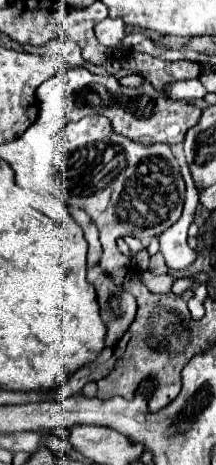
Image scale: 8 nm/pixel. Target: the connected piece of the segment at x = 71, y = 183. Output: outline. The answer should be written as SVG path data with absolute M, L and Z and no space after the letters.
M88 115L76 123L66 123L58 135L62 139L62 149L66 151L64 167L58 173L66 189L66 205L84 209L90 215L90 219L96 223L103 249L99 264L109 273L114 284L121 286L130 269L131 260L118 250L116 245L118 237L124 235L132 235L140 239L154 237L180 219L182 205L184 205L184 179L180 175L178 163L170 151L170 145L134 143L126 137L112 133L110 121L100 115Z

